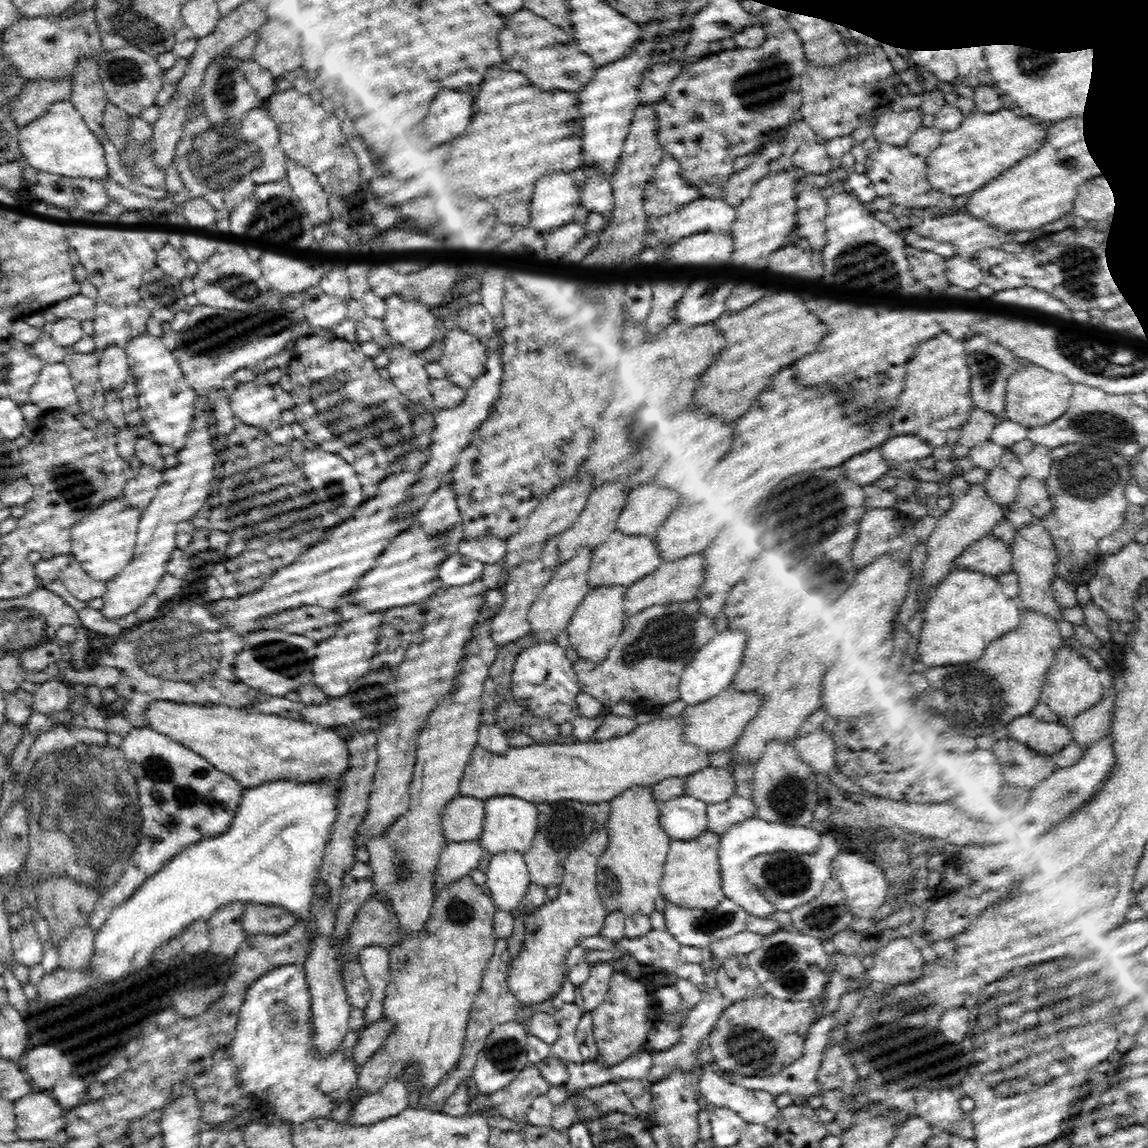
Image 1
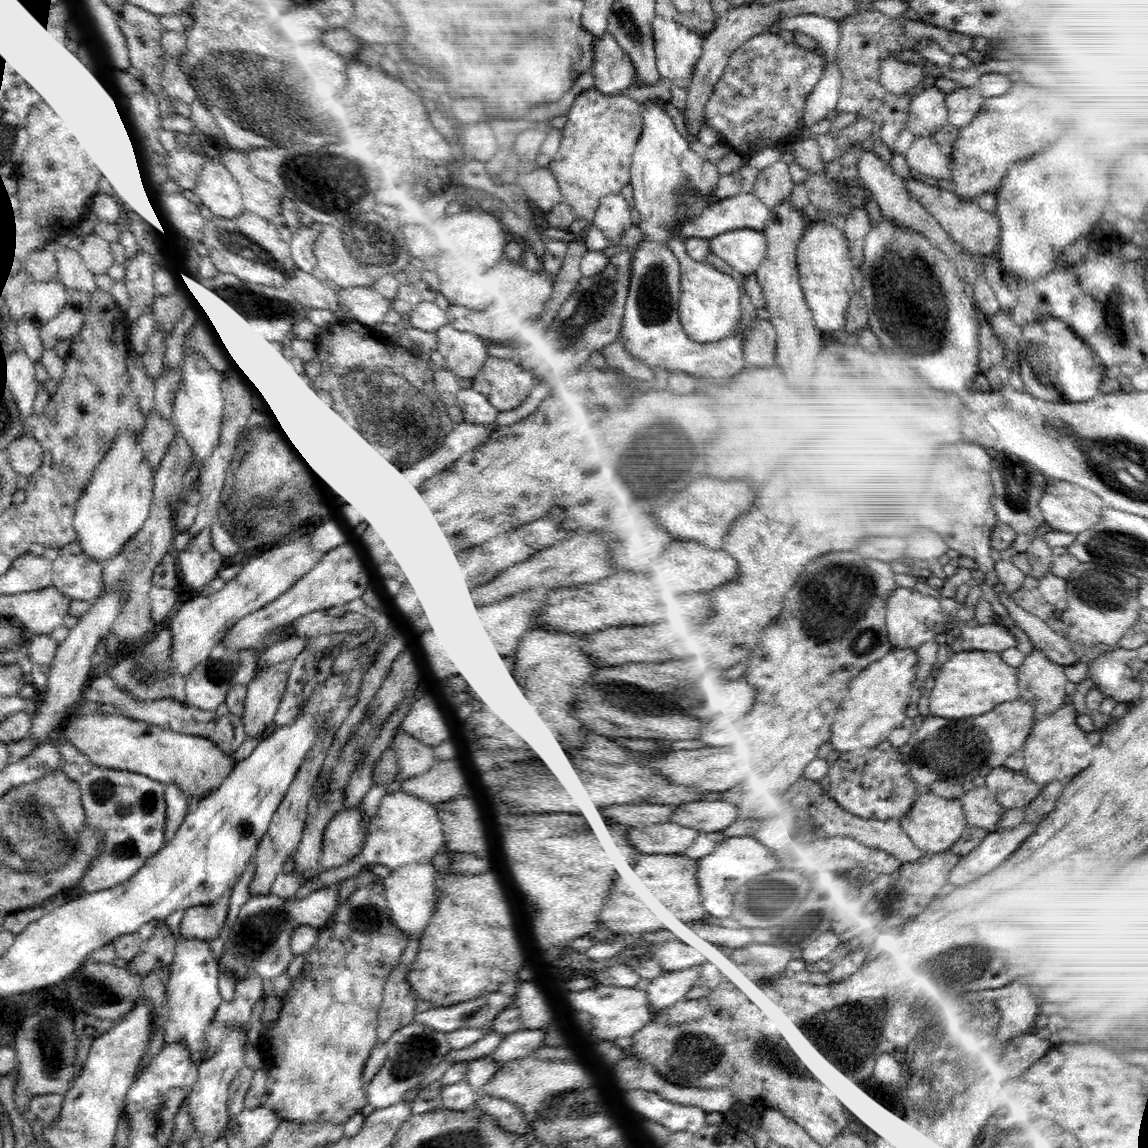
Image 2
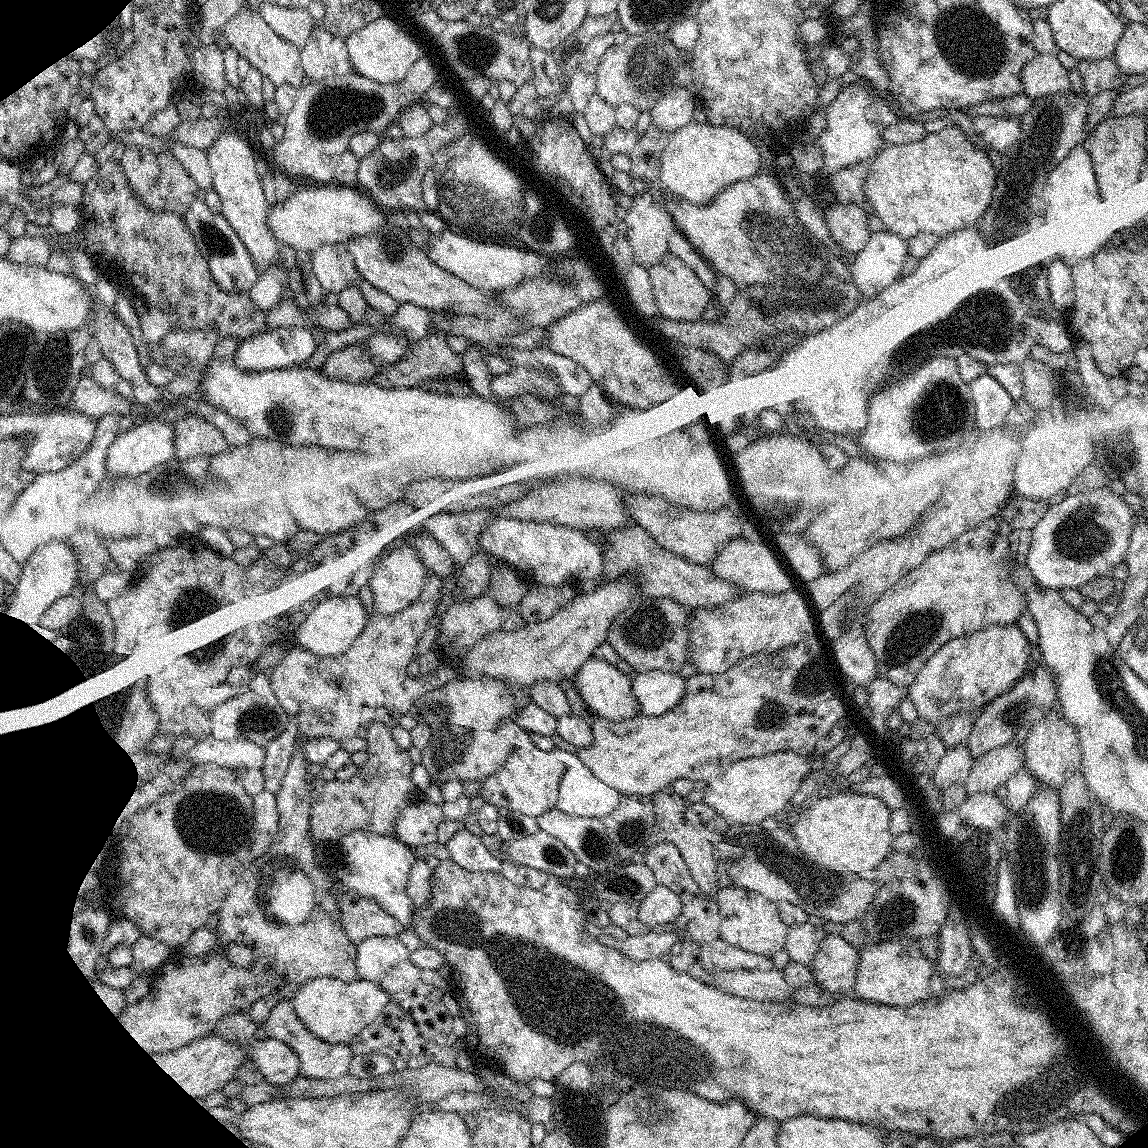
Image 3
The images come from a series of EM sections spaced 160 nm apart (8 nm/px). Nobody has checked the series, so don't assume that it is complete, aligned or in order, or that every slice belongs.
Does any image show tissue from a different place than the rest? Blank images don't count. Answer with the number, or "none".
none

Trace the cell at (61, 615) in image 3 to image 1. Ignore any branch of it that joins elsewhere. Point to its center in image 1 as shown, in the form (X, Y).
(389, 1102)

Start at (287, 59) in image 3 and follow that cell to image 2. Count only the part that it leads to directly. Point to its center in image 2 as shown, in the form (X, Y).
(0, 630)

